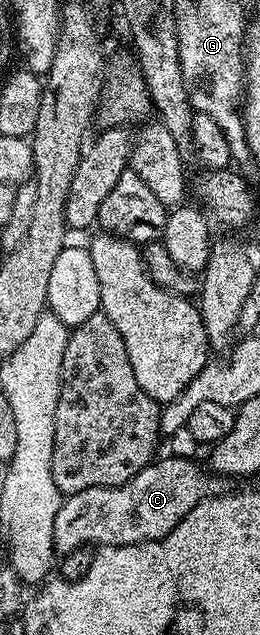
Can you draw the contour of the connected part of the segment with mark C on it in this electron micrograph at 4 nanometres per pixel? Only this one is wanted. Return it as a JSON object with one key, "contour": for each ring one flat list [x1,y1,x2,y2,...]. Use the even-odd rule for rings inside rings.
{"contour":[[170,454,164,456,164,460,159,458,147,464,121,486,90,488,67,496,53,526,56,549,66,554,87,545,116,548,160,540,183,521,193,506,224,491,224,481,218,475,203,473,194,464,194,459]]}

